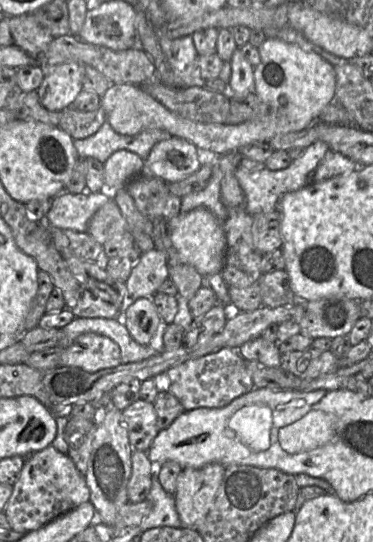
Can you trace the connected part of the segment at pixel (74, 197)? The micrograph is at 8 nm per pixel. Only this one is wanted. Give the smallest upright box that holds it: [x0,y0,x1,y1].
[45,187,110,232]

